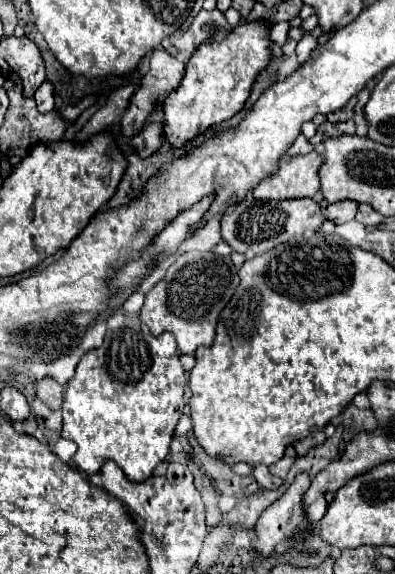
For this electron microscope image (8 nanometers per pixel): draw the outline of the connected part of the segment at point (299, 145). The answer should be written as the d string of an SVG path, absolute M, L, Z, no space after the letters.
M299 134L297 140L291 144L291 148L287 150L287 154L297 156L297 154L307 154L307 152L311 152L311 150L313 150L313 146L309 144L309 140L307 140L303 134Z

